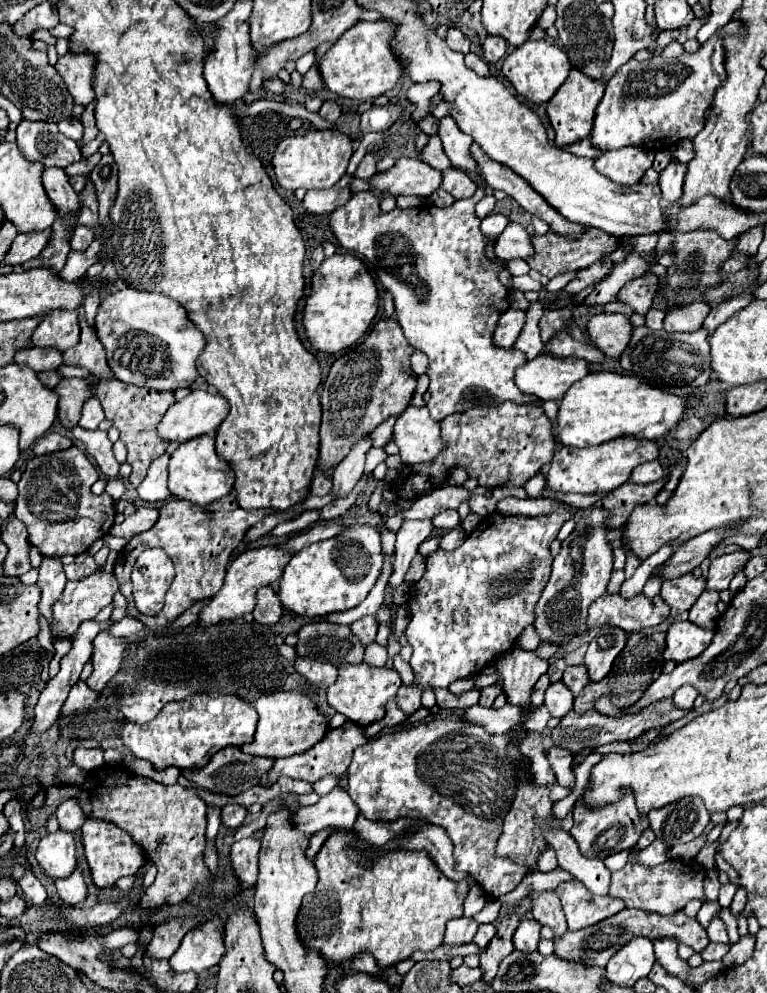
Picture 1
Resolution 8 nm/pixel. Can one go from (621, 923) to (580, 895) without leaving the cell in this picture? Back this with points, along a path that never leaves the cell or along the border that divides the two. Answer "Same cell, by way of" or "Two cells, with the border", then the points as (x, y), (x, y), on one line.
Two cells, with the border (582, 930), (582, 928), (589, 928), (594, 924), (600, 923), (602, 920), (610, 918), (610, 916), (615, 916), (618, 912), (624, 910), (625, 907)

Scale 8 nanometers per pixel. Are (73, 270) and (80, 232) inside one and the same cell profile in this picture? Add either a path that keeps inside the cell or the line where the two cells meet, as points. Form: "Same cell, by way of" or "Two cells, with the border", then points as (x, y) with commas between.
Two cells, with the border (71, 250), (75, 250), (76, 252), (85, 252), (86, 250), (88, 250), (89, 245), (94, 241), (96, 234)

